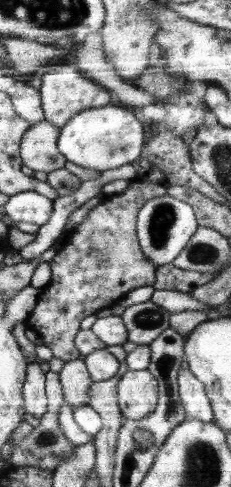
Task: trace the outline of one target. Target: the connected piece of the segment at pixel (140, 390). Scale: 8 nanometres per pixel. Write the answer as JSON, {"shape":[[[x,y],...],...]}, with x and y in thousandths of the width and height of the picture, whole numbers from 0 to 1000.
{"shape":[[[554,760],[524,772],[506,801],[524,854],[602,862],[654,850],[684,830],[684,784],[641,762]]]}

